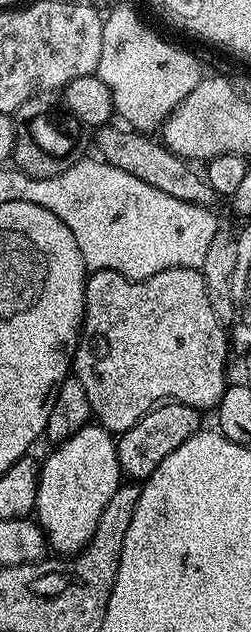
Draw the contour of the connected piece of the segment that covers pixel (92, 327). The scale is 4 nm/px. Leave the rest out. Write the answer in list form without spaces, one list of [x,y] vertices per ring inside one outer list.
[[[174,267],[165,269],[148,279],[130,279],[121,273],[112,271],[91,271],[87,276],[87,288],[85,289],[85,313],[83,314],[83,329],[79,332],[79,344],[75,350],[73,360],[74,378],[85,385],[85,394],[89,397],[92,416],[97,420],[98,426],[112,433],[127,431],[152,407],[164,402],[184,403],[190,407],[196,407],[200,413],[218,408],[221,397],[229,386],[227,380],[227,351],[229,352],[229,335],[224,324],[219,322],[217,313],[213,313],[213,305],[209,305],[209,293],[205,289],[202,270],[193,267]]]

